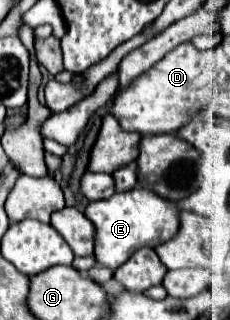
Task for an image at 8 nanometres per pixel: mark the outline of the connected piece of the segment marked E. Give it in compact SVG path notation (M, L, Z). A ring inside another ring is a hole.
M135 187L125 193L115 193L103 201L91 201L85 207L87 219L95 225L95 259L99 265L117 269L123 265L137 249L141 247L157 247L169 241L179 229L179 209L173 201L167 201L153 191L143 187Z

